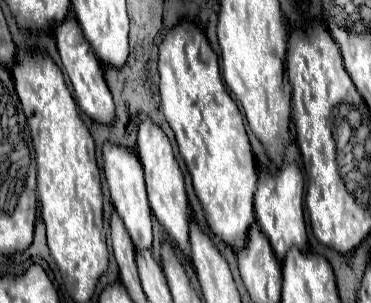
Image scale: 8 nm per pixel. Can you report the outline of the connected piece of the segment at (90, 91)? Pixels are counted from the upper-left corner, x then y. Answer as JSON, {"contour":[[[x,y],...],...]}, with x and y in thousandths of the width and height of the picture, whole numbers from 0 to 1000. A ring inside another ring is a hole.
{"contour":[[[164,73],[148,86],[148,132],[154,132],[154,158],[175,218],[175,238],[197,277],[197,304],[202,304],[202,330],[208,350],[218,356],[218,370],[229,370],[251,403],[267,409],[299,409],[310,396],[310,343],[299,323],[299,304],[278,264],[278,231],[272,231],[272,205],[256,191],[256,178],[245,172],[245,152],[235,145],[235,132],[224,132],[224,106],[213,92],[208,73]]]}

